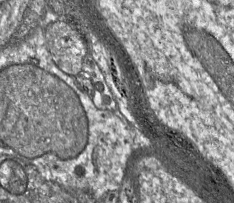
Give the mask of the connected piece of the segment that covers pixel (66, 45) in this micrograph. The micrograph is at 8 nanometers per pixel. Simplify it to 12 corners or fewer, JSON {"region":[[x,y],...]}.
{"region":[[47,21],[45,37],[55,65],[77,76],[89,53],[78,30]]}

